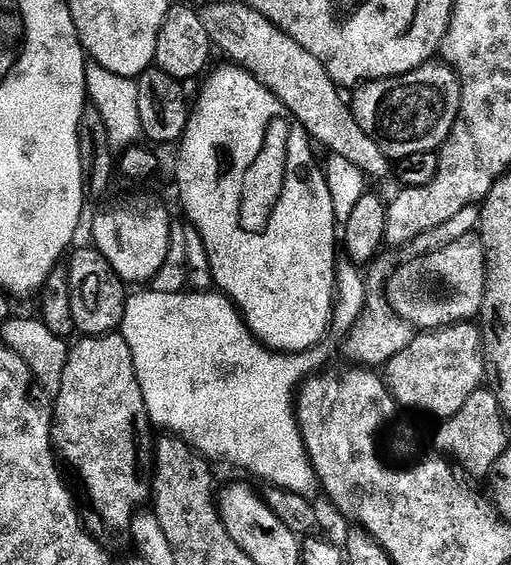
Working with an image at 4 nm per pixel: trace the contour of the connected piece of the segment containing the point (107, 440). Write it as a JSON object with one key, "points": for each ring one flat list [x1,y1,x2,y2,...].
{"points":[[98,334,81,338,77,345,74,343,69,349,67,366,63,366,63,382,55,400,57,405,51,411,54,453,73,467,98,518,113,532,121,532,124,528,126,531,141,510,137,508,148,505,153,494,151,477,155,472,155,443,131,350,124,338,119,334]]}

